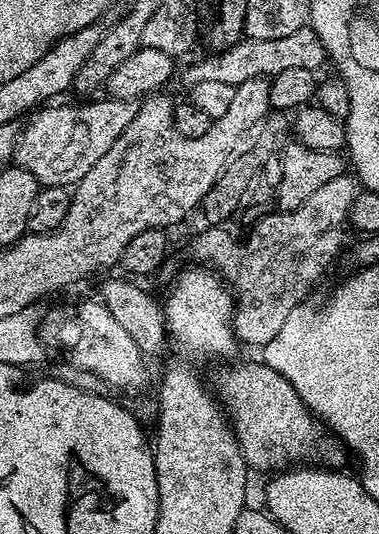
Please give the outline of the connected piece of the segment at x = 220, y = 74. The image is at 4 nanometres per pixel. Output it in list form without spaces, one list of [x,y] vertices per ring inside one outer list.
[[[307,25],[296,29],[296,33],[288,33],[288,37],[275,39],[243,38],[234,47],[223,50],[218,55],[210,55],[199,63],[194,63],[182,75],[183,88],[189,89],[200,85],[200,81],[224,81],[224,85],[239,87],[244,81],[273,77],[276,73],[284,73],[284,69],[308,69],[317,72],[318,66],[327,62],[328,56],[320,37],[314,28]]]

